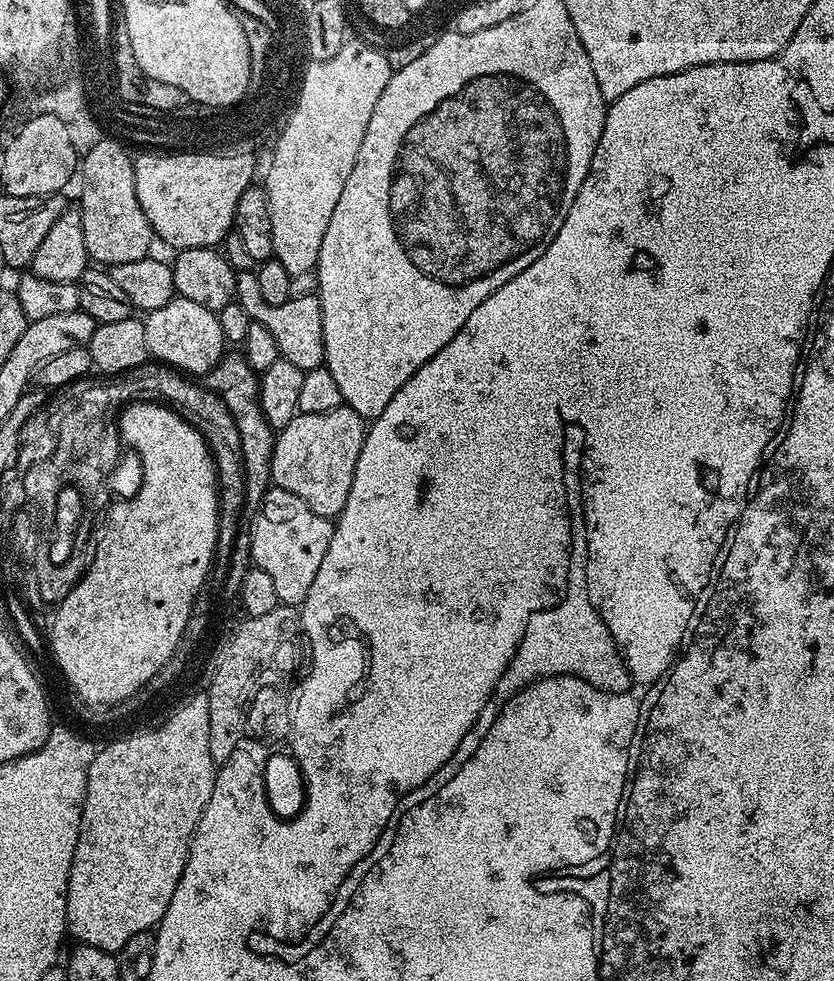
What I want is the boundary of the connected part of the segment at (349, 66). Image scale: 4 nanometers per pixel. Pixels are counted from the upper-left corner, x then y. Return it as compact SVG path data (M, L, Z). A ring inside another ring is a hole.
M340 47L333 51L328 60L312 60L316 68L308 72L308 84L304 84L304 100L300 100L300 112L287 125L284 138L280 143L280 152L271 155L272 165L268 168L268 177L262 181L262 187L268 193L270 206L270 235L274 238L274 259L282 262L291 276L306 274L315 269L318 254L322 250L322 238L326 238L326 226L338 206L342 186L354 170L366 126L370 126L370 114L374 114L374 92L366 90L362 84L356 86L356 60L354 52L344 52Z

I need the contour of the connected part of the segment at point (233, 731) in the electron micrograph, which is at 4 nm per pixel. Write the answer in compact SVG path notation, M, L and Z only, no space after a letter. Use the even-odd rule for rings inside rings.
M279 606L266 614L249 615L239 621L241 637L237 643L229 638L219 641L220 649L212 660L210 674L213 677L212 692L212 737L210 741L210 758L217 766L226 762L230 754L237 752L236 736L240 733L243 723L243 707L248 708L248 700L252 697L255 687L255 669L260 668L260 660L280 644L280 639L292 632L297 609L292 606Z

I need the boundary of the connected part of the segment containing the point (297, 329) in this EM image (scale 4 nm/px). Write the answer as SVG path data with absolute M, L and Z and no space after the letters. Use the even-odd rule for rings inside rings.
M255 271L237 272L235 303L246 310L253 324L266 326L278 342L280 359L294 362L305 372L314 370L324 364L324 335L322 334L322 306L319 295L292 296L282 306L270 306L262 294L258 294L258 282Z

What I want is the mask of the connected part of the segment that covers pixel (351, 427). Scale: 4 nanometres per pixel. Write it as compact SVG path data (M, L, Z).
M341 406L322 414L306 414L300 412L285 428L279 429L272 446L272 470L270 480L275 487L290 490L290 494L298 494L314 514L322 514L329 518L339 517L346 506L346 498L350 498L350 486L354 482L354 470L358 466L358 454L364 445L366 431L365 417L359 416L353 408Z

